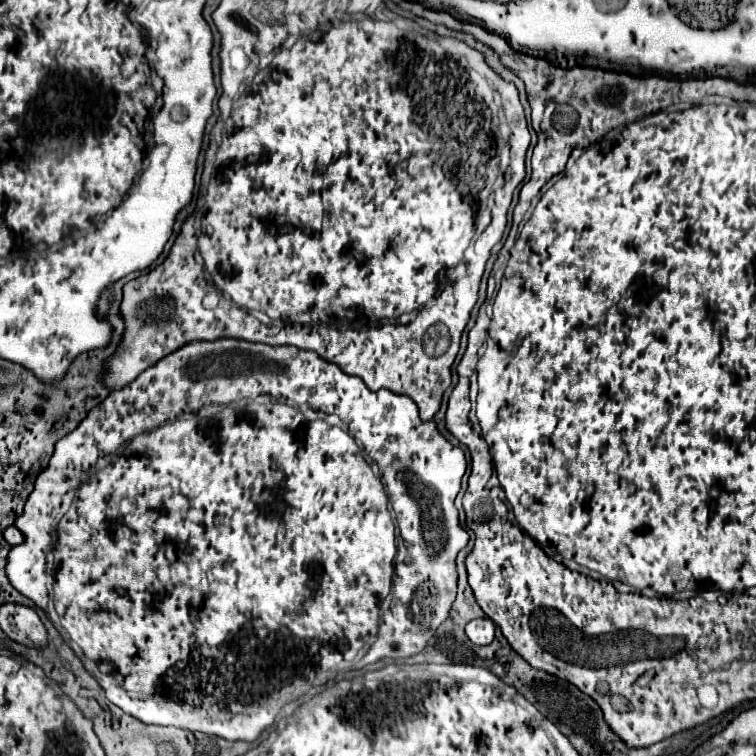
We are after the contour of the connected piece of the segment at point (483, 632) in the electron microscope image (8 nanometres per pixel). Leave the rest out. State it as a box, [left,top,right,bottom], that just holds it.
[466,618,494,646]

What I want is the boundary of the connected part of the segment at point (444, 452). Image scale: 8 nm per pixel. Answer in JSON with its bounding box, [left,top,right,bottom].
[5,338,468,742]

